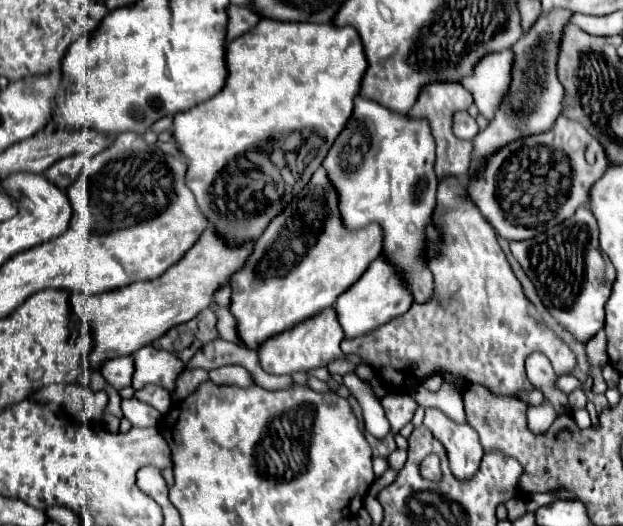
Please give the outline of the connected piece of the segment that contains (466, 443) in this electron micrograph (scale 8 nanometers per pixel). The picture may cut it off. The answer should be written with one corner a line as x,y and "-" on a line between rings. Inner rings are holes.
426,408
424,426
444,444
458,480
466,480
478,470
484,450
478,432
470,424
456,424
438,408

